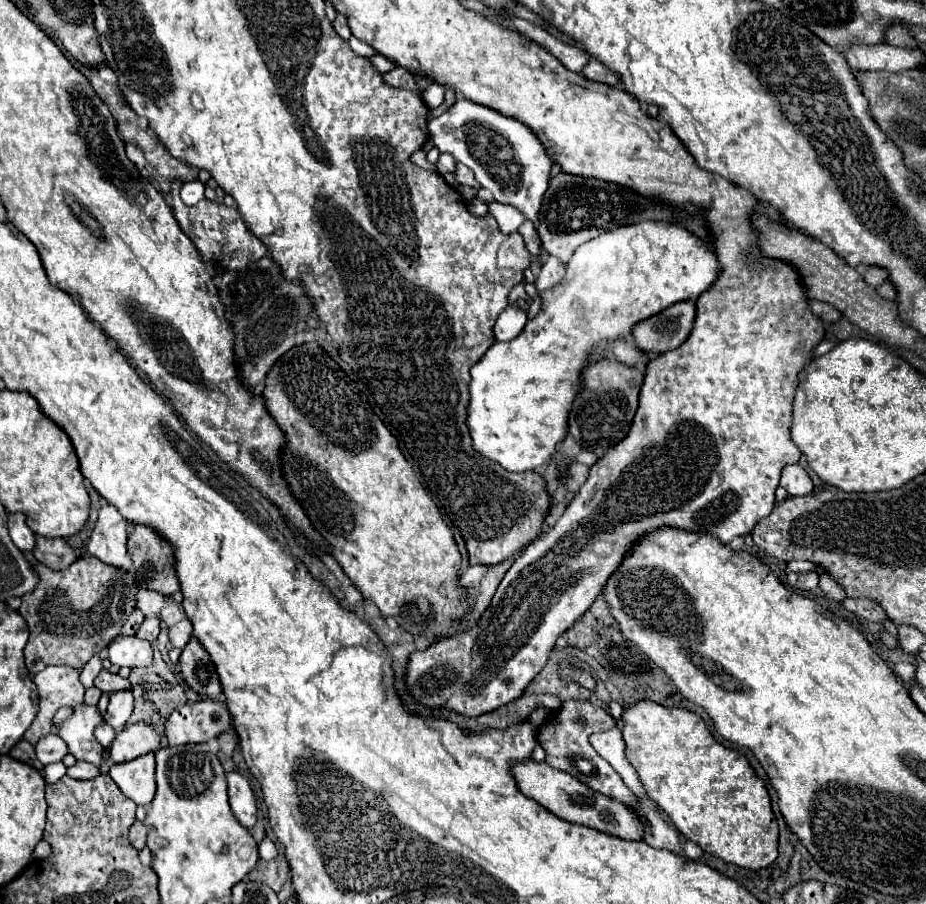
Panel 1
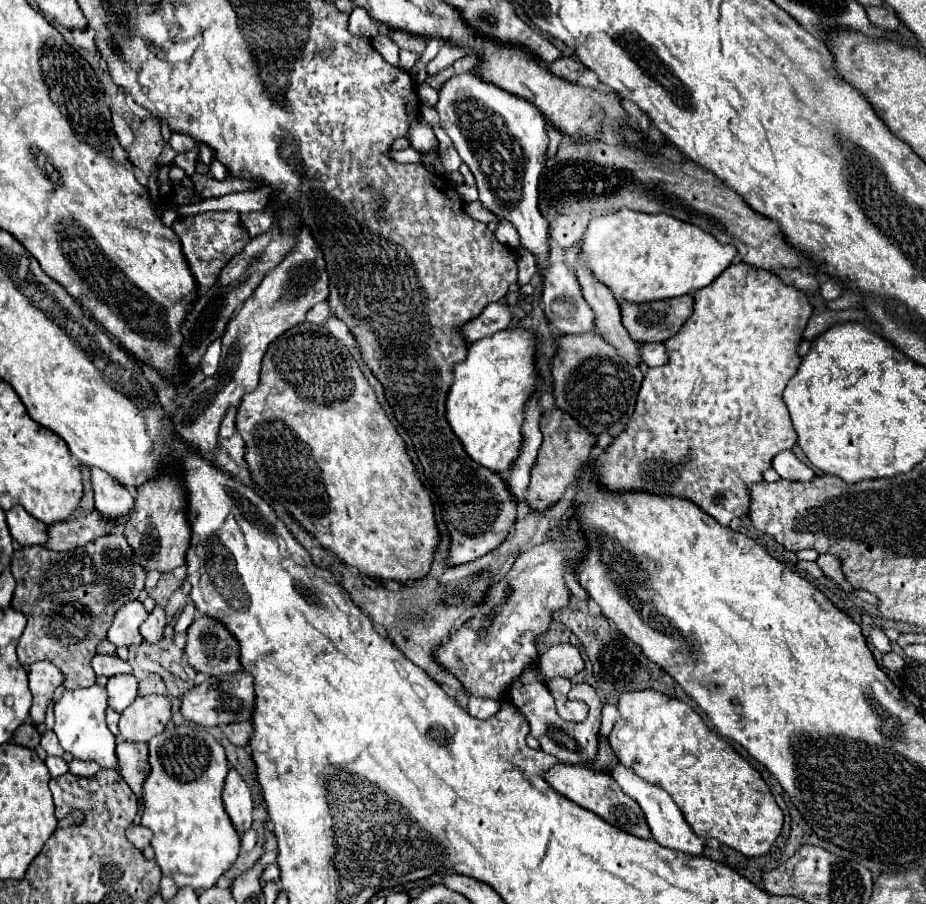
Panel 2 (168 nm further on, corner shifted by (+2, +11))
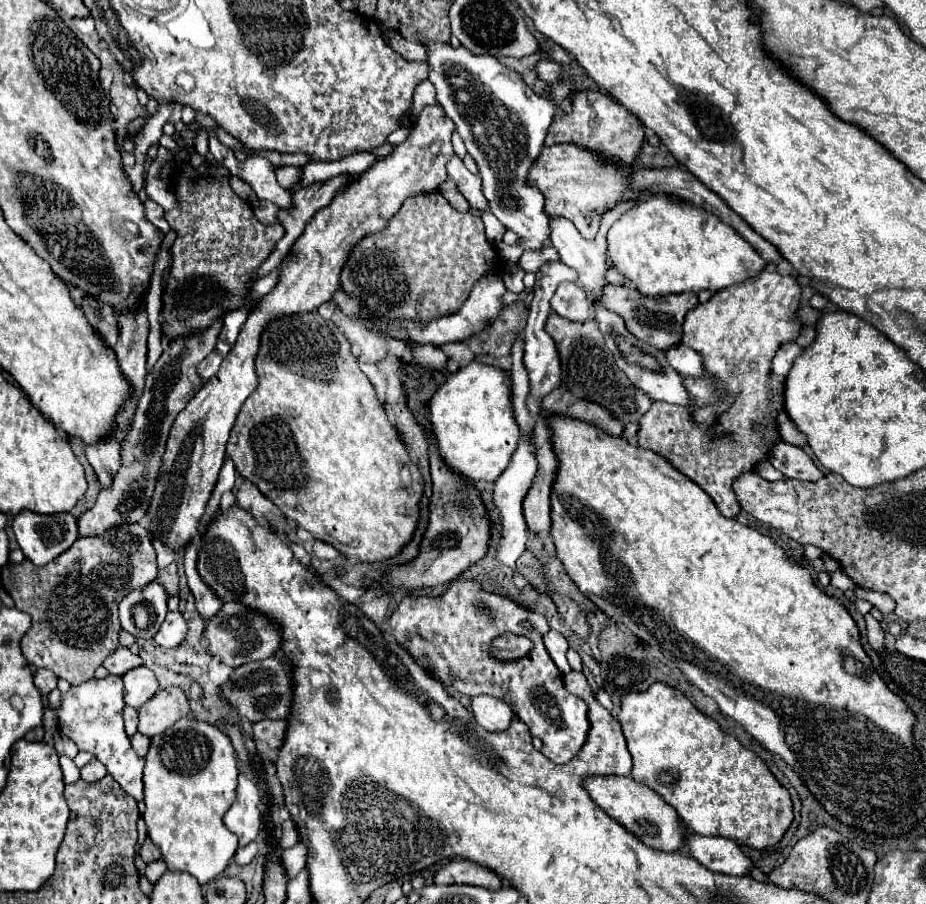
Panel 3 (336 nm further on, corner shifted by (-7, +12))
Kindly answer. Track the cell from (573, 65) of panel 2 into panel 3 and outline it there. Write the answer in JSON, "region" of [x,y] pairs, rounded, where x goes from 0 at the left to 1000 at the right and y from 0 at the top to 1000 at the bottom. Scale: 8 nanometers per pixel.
{"region":[[[586,63],[580,72],[578,72],[578,79],[580,79],[580,85],[584,90],[589,90],[591,94],[597,94],[599,90],[606,87],[606,74],[602,67],[595,67],[593,63]]]}

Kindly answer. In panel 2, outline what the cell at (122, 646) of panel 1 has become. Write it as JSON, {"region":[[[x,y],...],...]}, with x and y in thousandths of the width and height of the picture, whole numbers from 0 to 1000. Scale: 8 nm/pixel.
{"region":[[[140,666],[134,668],[123,688],[121,695],[117,697],[117,708],[127,717],[127,715],[149,715],[156,710],[156,706],[151,704],[149,692],[153,690],[153,686],[158,686],[158,675],[151,666]]]}

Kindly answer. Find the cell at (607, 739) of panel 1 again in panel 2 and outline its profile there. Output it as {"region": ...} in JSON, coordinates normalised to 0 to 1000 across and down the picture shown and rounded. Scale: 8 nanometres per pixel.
{"region":[[[652,779],[652,783],[650,783],[650,805],[648,805],[650,816],[657,819],[657,814],[659,814],[659,810],[661,810],[667,794],[670,794],[667,783],[663,779]]]}

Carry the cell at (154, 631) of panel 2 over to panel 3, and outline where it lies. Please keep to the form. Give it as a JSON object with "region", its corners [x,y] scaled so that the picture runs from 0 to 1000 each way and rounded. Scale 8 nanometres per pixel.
{"region":[[[183,676],[174,696],[167,702],[170,713],[174,716],[191,716],[202,702],[202,687],[193,676]]]}

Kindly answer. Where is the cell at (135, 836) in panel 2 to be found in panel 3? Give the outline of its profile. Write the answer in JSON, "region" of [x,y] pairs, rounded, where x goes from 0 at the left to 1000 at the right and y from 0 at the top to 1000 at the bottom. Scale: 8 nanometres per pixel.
{"region":[[[161,926],[157,928],[157,933],[154,933],[154,937],[152,937],[152,950],[154,950],[157,955],[163,955],[163,952],[174,950],[174,941],[172,941],[172,937],[170,937],[167,933],[163,933]]]}

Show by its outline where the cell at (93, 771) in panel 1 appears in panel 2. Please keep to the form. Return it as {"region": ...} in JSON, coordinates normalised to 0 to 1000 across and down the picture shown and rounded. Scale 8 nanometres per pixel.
{"region":[[[80,838],[73,847],[76,847],[76,854],[78,856],[84,856],[84,858],[102,858],[108,852],[108,847],[104,843],[84,841],[84,838]]]}

